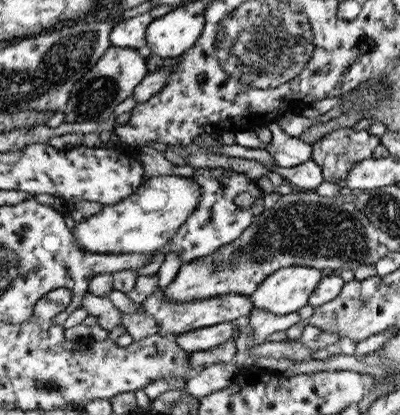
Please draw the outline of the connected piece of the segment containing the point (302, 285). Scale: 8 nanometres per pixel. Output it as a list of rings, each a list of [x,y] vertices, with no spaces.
[[[285,267],[278,268],[269,276],[266,276],[258,284],[258,287],[249,296],[251,304],[265,312],[273,313],[273,316],[285,316],[296,312],[301,306],[307,304],[307,299],[315,285],[321,278],[320,270],[309,267]]]

